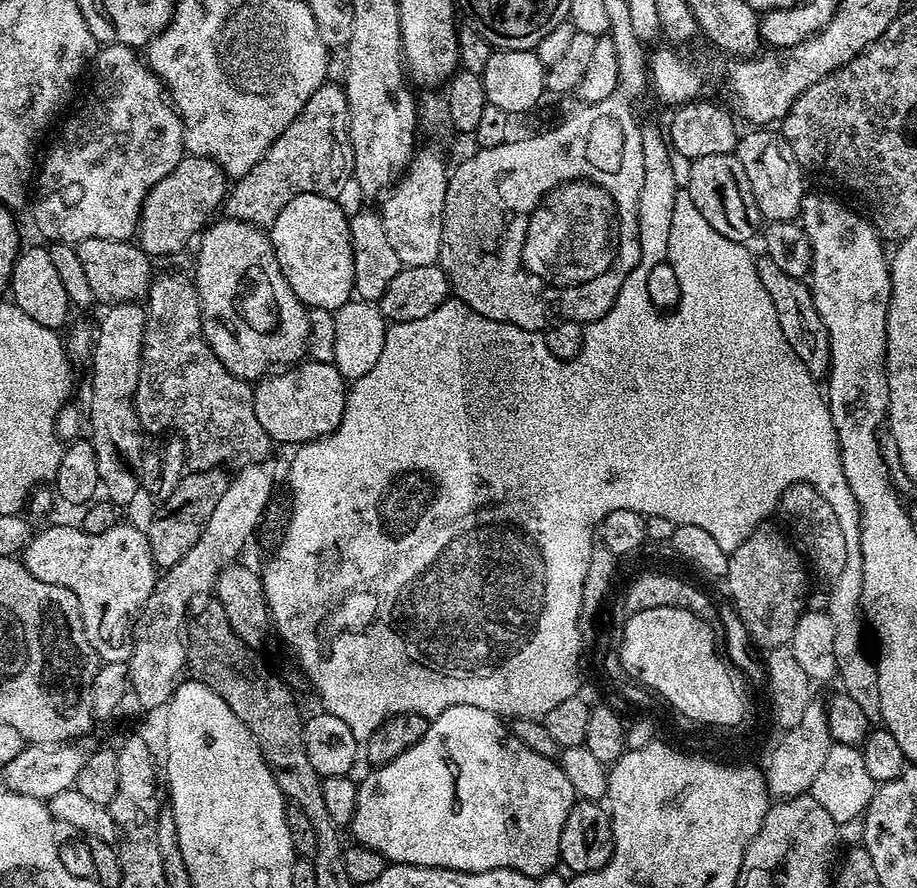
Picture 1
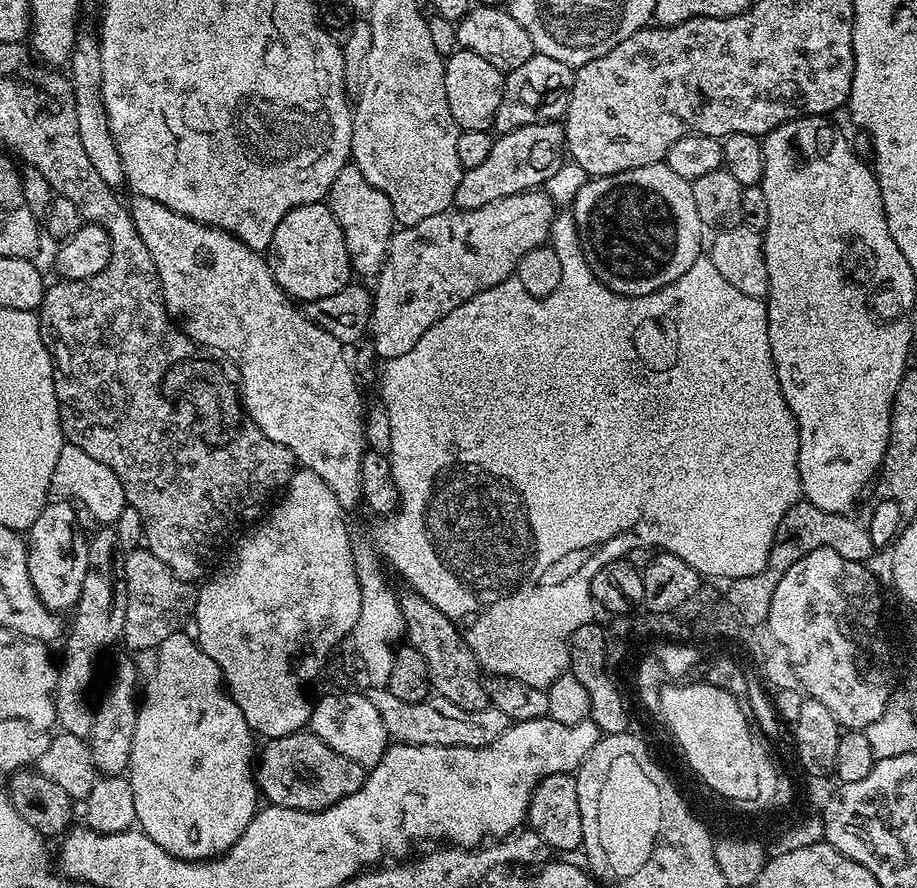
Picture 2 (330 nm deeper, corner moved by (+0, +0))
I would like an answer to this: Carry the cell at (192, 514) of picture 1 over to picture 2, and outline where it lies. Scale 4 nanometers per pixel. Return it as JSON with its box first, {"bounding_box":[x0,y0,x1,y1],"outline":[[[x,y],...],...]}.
{"bounding_box":[122,547,197,652],"outline":[[[147,547],[135,548],[124,556],[124,577],[126,578],[126,622],[122,644],[136,652],[159,648],[170,634],[181,631],[184,623],[193,619],[196,610],[197,589],[191,583],[178,578],[162,562],[154,558]]]}

